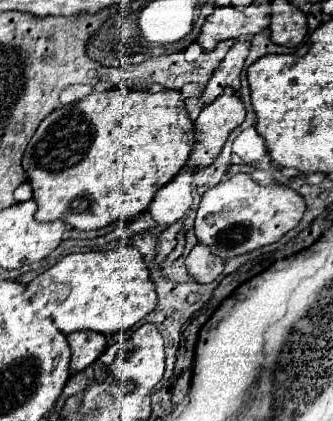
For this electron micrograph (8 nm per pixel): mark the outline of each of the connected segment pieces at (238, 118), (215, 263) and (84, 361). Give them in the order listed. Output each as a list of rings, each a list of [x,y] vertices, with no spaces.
[[[226,88],[214,102],[206,104],[194,120],[196,144],[192,148],[188,164],[196,168],[212,164],[220,154],[228,134],[244,122],[244,116],[244,104],[238,92],[234,92],[232,88]]]
[[[196,244],[186,258],[186,268],[196,282],[208,284],[222,274],[224,260],[220,256],[214,256],[204,244]]]
[[[74,332],[68,338],[70,350],[72,350],[72,362],[70,368],[74,372],[84,370],[86,366],[90,366],[94,360],[98,360],[98,356],[106,350],[108,340],[106,336],[98,336],[98,332]]]

